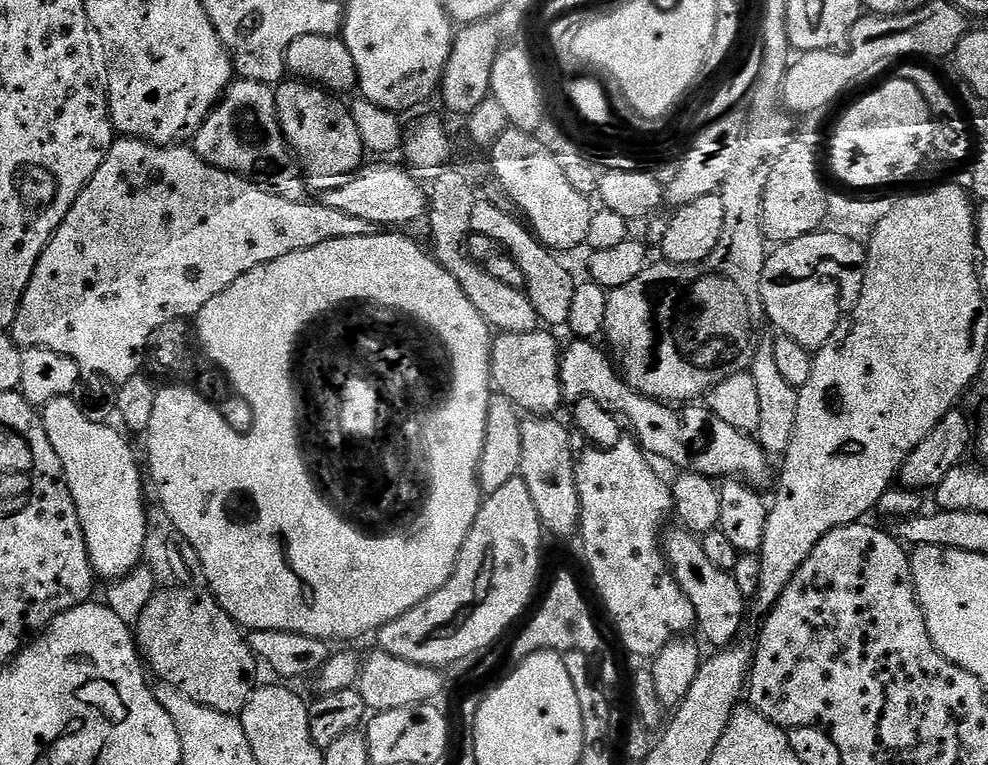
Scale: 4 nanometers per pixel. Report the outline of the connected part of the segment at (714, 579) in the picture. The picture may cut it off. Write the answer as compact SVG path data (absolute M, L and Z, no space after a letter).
M669 531L663 537L662 555L672 570L672 577L676 579L686 598L690 598L690 606L694 606L699 631L704 631L704 636L713 644L713 649L729 647L739 637L736 635L744 624L746 597L742 590L738 590L738 582L733 573L718 570L718 566L712 565L710 558L706 558L703 543L693 533L679 531Z

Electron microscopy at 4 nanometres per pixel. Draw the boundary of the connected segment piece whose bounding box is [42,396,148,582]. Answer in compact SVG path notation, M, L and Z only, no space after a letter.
M63 396L44 405L42 419L46 438L50 438L50 446L54 446L54 454L58 454L58 462L62 462L64 477L70 486L74 506L78 510L93 573L97 577L105 576L108 582L115 582L121 576L130 575L135 568L141 567L143 560L140 559L144 556L144 543L148 540L148 512L144 509L146 480L142 475L141 461L140 464L136 461L131 446L112 429L112 426L90 422L90 418L84 417L82 410L78 410L71 396Z

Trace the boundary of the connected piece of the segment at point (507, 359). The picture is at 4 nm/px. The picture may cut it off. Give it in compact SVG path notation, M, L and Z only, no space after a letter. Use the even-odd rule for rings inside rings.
M537 330L535 332L505 332L503 334L497 335L492 342L492 382L495 388L495 391L499 395L510 398L512 403L516 405L517 409L523 410L525 413L528 411L528 414L531 414L536 418L548 418L553 414L556 414L556 411L560 408L560 400L565 399L564 388L560 385L560 358L562 355L561 345L556 345L556 340L548 332L543 332L543 330Z

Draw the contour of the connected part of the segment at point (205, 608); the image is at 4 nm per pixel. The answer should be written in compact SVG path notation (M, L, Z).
M161 587L146 602L146 610L134 625L136 646L143 663L150 669L151 675L161 684L168 684L196 704L218 710L227 716L239 717L241 710L250 702L258 687L256 667L258 661L248 645L248 636L239 624L226 614L211 591L198 588Z

